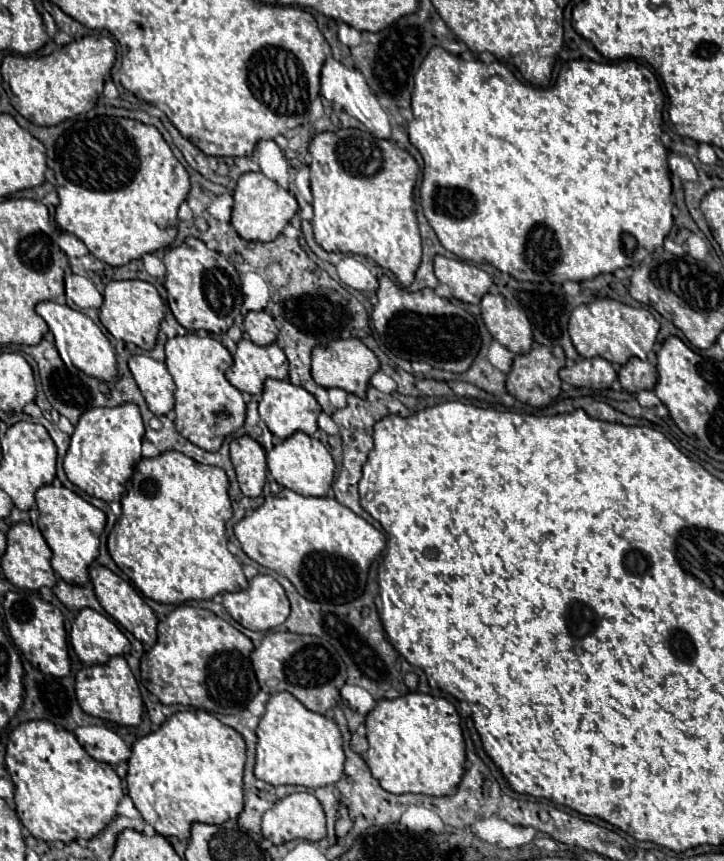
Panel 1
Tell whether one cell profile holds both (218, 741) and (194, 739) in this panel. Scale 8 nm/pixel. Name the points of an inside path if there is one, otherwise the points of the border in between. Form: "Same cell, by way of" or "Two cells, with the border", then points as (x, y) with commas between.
Same cell, by way of (202, 746)

